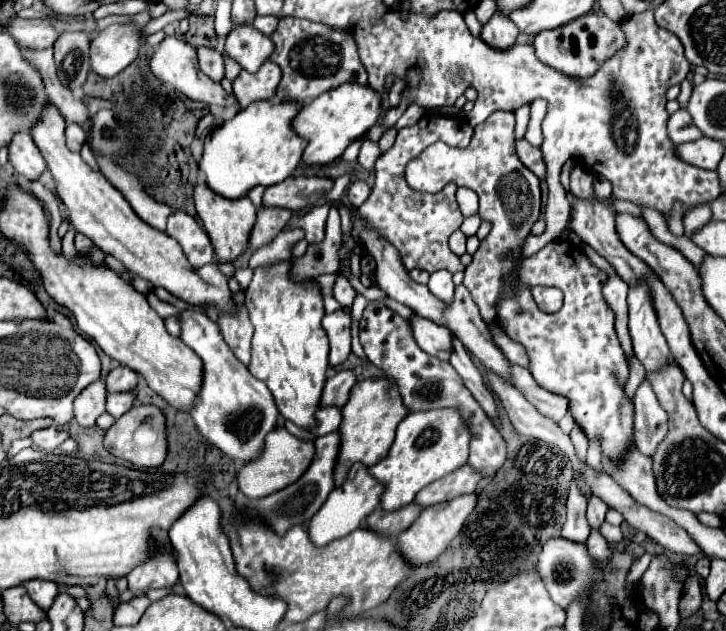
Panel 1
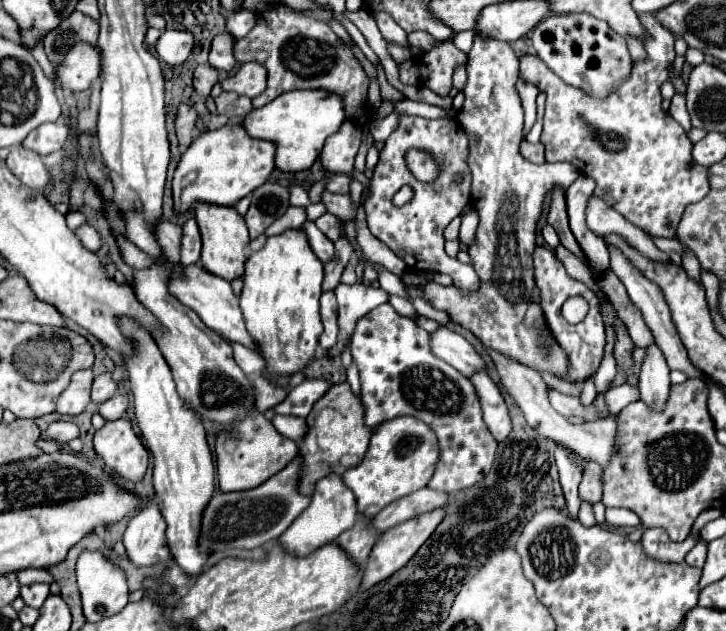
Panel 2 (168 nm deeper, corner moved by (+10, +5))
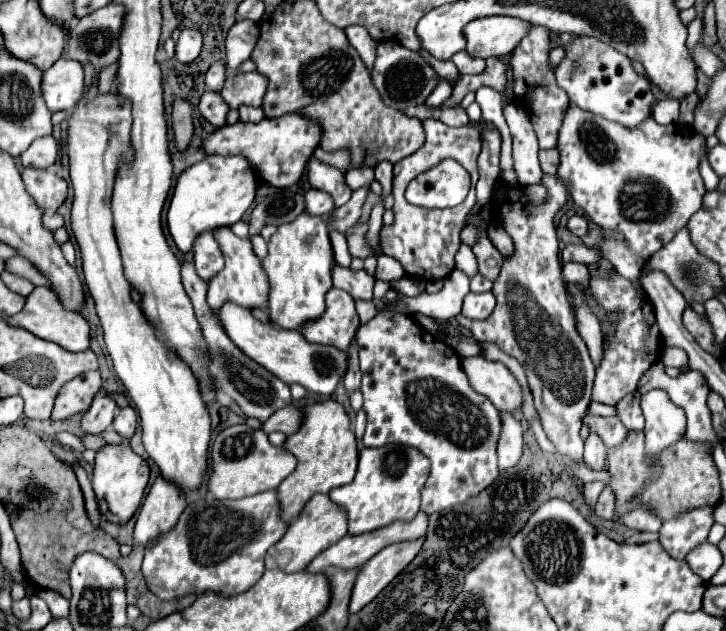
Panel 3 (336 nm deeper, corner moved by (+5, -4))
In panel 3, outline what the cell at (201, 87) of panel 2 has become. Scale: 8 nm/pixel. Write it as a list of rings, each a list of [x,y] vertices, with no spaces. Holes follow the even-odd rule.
[[[205,92],[199,100],[199,112],[203,114],[205,120],[209,120],[213,126],[225,126],[227,124],[227,112],[229,106],[225,104],[225,100],[221,98],[221,94],[217,92]]]

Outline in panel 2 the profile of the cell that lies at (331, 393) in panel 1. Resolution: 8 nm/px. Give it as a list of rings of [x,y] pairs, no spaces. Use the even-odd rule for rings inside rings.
[[[304,379],[298,387],[290,391],[290,395],[280,405],[274,407],[274,411],[280,415],[308,417],[314,403],[330,389],[330,385],[332,383],[324,379]]]

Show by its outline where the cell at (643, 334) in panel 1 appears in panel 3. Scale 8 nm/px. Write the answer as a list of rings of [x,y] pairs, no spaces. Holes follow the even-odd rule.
[[[649,390],[643,394],[641,410],[645,416],[645,456],[653,468],[661,452],[685,434],[685,412],[669,400],[665,390]]]

